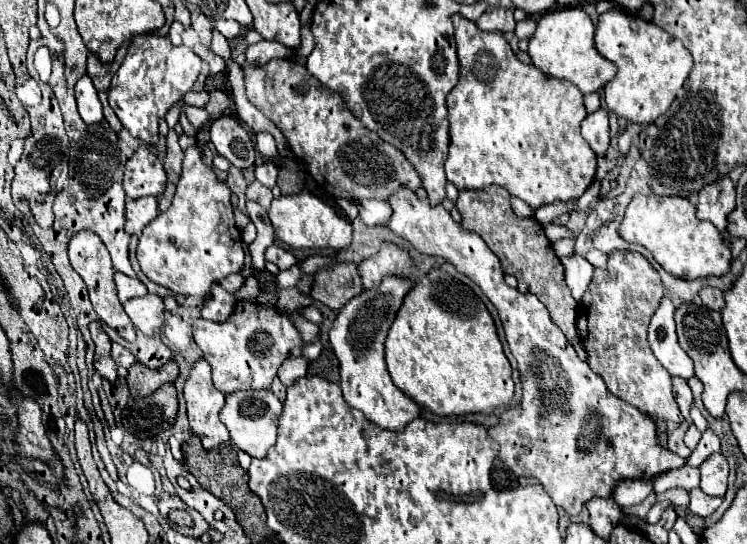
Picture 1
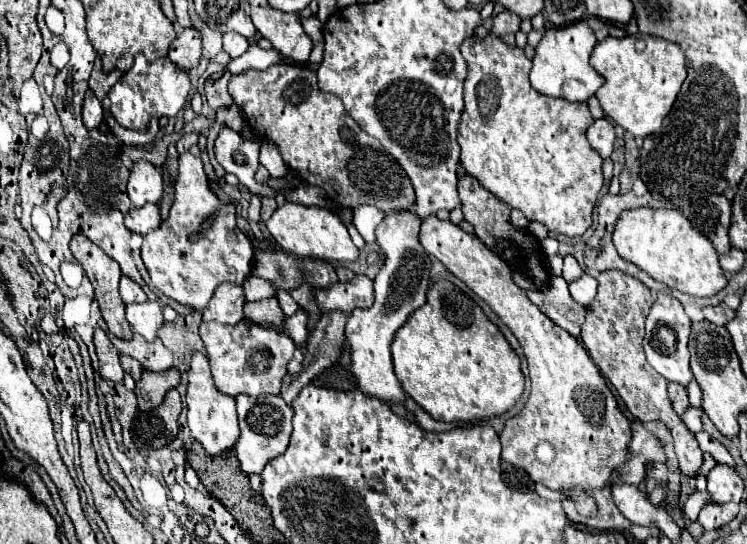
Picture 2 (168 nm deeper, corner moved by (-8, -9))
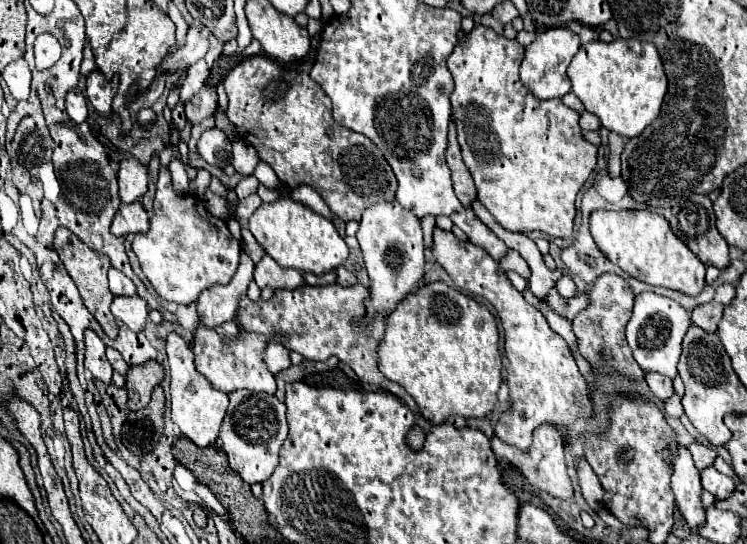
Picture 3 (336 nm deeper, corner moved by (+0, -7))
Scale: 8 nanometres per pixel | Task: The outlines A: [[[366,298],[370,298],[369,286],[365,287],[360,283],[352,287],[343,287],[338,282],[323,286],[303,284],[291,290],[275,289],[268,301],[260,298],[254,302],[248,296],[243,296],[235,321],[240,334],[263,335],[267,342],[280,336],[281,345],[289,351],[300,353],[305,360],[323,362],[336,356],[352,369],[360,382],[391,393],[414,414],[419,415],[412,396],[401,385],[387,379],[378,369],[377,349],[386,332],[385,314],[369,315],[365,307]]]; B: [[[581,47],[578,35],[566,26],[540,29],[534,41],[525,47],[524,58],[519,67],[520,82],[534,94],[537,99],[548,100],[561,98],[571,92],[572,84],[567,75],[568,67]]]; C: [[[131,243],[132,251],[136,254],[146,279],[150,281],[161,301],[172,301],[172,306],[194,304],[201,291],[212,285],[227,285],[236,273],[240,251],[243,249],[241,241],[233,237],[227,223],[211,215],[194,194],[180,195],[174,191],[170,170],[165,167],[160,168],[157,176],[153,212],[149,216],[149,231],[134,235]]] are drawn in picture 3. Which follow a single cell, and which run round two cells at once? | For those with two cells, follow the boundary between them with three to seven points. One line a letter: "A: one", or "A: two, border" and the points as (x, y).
A: one
B: one
C: one

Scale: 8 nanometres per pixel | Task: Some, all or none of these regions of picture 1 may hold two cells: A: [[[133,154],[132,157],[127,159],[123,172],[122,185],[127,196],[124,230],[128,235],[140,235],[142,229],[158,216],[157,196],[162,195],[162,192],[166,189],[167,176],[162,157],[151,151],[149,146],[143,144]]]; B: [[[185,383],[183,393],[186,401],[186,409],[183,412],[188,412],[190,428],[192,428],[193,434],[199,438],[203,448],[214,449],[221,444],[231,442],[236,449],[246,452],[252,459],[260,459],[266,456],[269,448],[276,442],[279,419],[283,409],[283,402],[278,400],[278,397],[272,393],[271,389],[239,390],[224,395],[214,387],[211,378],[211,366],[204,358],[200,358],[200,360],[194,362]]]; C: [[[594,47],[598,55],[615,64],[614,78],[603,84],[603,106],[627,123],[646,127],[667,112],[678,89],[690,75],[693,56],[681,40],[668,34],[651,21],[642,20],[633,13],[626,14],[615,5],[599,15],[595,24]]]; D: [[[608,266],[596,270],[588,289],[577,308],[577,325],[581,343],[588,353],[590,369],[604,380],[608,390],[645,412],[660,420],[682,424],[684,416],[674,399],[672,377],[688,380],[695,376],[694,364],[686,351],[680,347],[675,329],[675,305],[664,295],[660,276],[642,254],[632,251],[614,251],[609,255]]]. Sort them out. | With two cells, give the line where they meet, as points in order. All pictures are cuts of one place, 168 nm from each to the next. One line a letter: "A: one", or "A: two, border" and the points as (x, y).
A: two, border (156, 197), (154, 195), (143, 195), (127, 199)
B: two, border (226, 395), (224, 405), (219, 411), (218, 416), (226, 428), (230, 441)
C: one
D: two, border (663, 294), (646, 325), (646, 341), (650, 351), (671, 377)

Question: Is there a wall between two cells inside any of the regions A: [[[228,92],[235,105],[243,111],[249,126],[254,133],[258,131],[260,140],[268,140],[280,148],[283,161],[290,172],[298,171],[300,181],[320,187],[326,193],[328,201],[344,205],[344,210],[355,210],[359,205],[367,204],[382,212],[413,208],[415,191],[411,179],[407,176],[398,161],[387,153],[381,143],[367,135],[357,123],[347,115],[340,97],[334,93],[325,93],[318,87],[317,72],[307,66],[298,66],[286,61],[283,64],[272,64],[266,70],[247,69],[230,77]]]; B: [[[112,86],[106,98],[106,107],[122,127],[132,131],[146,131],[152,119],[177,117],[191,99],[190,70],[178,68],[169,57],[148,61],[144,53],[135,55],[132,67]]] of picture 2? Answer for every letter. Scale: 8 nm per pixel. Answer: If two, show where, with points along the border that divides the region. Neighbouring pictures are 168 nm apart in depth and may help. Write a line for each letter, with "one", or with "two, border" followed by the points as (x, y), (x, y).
A: one
B: one

